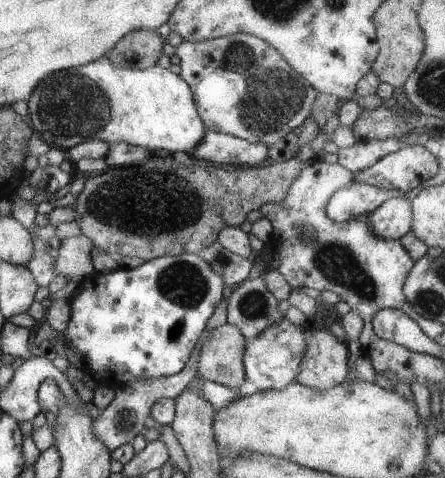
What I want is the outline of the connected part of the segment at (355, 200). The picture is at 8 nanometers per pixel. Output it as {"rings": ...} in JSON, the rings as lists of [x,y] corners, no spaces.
{"rings":[[[353,182],[337,189],[326,206],[327,216],[338,223],[369,215],[397,193],[375,185]]]}

